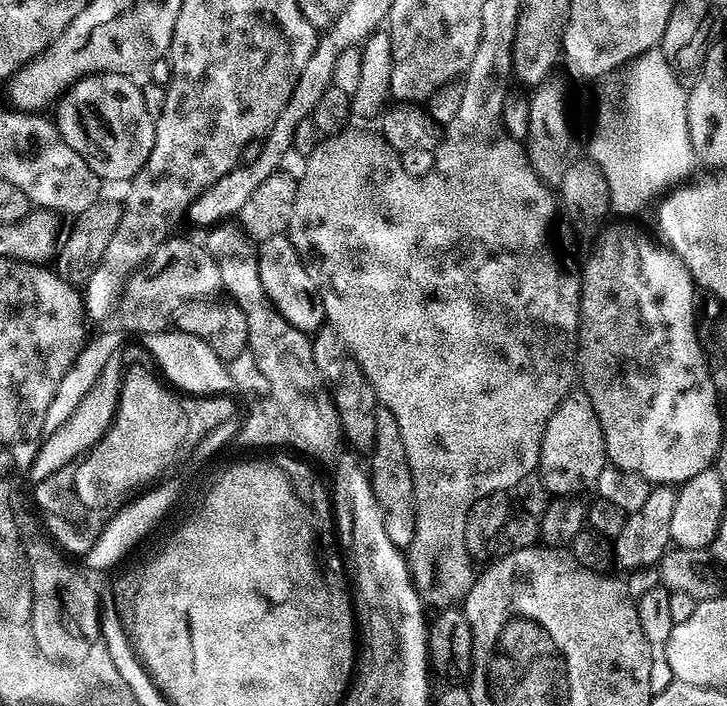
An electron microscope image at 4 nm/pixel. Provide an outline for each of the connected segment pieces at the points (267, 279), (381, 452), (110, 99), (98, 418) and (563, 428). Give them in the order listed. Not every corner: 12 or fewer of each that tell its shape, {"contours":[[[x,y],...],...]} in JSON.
{"contours":[[[286,234],[259,241],[266,298],[298,330],[325,327],[314,278]],[[376,410],[374,487],[390,542],[414,540],[414,478],[390,410]],[[97,72],[54,123],[101,181],[127,182],[156,121],[132,76]],[[111,355],[72,416],[43,440],[31,483],[69,466],[105,435],[118,405]],[[585,392],[546,422],[538,469],[553,497],[591,489],[605,463]]]}

